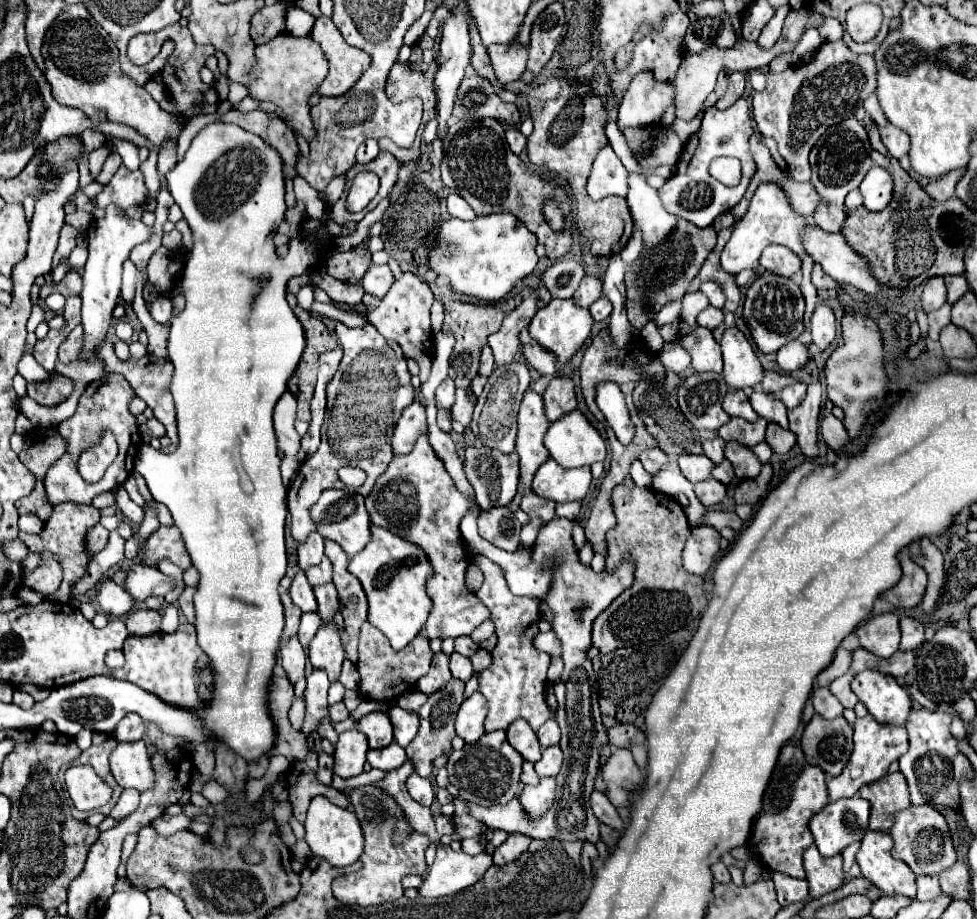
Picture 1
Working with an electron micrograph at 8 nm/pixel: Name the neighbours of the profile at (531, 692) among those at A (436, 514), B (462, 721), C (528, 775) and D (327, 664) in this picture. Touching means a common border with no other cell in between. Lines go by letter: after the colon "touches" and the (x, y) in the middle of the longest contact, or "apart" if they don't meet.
A: touches (484, 604)
B: touches (487, 708)
C: apart
D: apart

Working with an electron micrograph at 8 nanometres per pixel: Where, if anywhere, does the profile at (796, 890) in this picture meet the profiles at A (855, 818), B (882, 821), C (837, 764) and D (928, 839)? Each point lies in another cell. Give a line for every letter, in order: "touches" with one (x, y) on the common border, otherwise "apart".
A: apart
B: apart
C: apart
D: apart

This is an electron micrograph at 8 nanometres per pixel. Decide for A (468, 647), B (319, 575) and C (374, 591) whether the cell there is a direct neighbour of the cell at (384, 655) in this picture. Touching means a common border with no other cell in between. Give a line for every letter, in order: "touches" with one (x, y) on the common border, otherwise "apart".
A: apart
B: apart
C: touches (388, 639)

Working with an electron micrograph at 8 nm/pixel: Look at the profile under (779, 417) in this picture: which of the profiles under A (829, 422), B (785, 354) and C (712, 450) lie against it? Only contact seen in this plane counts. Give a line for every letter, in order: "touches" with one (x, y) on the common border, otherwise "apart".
A: apart
B: apart
C: apart

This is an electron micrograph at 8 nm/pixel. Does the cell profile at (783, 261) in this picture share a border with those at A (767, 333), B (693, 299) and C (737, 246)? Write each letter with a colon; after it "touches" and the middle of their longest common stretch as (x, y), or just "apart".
A: touches (775, 274)
B: apart
C: touches (785, 247)

